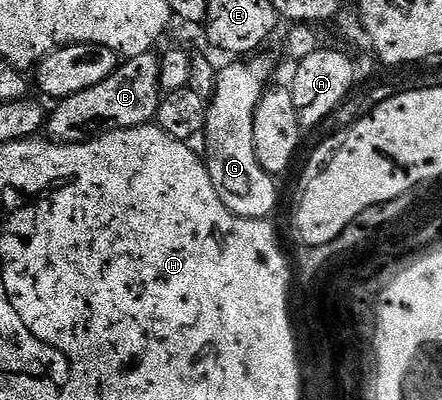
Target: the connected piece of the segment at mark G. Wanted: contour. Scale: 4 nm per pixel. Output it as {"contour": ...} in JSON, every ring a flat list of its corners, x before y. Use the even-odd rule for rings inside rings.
{"contour":[[244,58,239,62,228,62,225,68,219,69,216,77,216,89,212,99,208,101,208,117,202,133,204,148,208,151,206,163,210,182,214,182,214,190,218,190,218,198,235,216,245,216,249,222,260,222,276,208,277,181,258,162,258,154,254,150,254,114,258,110,258,102,269,87,268,79,272,76,272,68,260,58]]}

